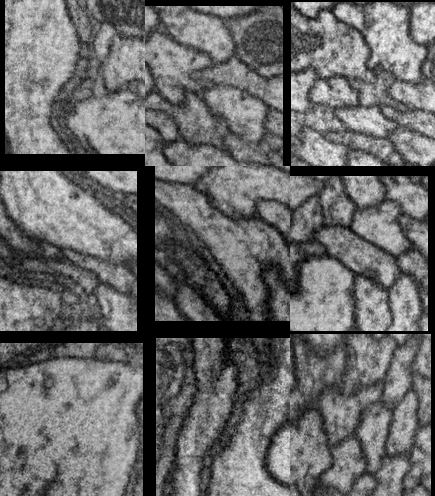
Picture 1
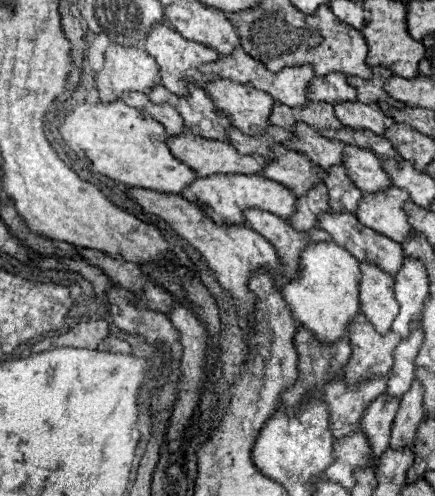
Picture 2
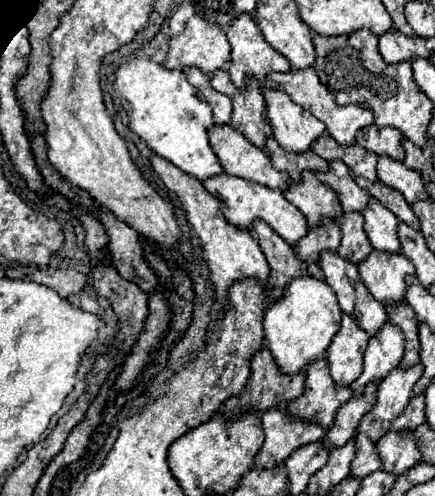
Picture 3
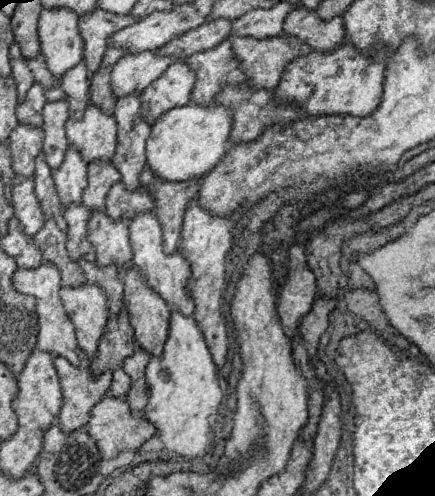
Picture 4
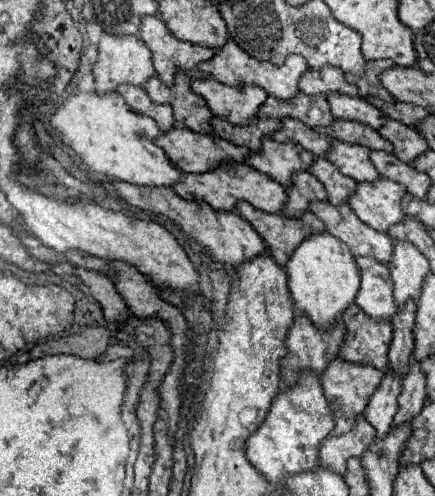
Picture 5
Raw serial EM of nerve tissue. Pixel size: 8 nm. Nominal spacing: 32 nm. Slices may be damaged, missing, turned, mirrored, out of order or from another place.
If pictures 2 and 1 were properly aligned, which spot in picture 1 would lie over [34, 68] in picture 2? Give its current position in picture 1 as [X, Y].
[38, 56]

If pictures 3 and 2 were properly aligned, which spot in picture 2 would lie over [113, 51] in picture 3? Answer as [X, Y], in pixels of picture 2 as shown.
[46, 106]

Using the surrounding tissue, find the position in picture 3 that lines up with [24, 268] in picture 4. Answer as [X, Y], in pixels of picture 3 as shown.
[366, 122]

